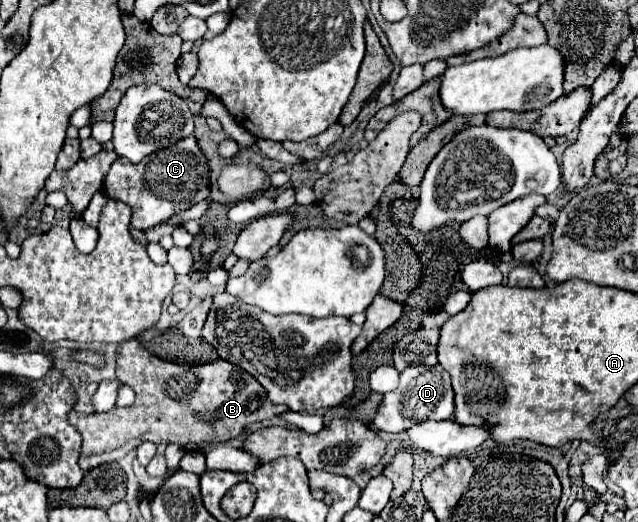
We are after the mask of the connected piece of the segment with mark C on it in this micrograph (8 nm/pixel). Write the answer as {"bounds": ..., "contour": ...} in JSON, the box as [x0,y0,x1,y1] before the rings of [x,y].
{"bounds":[103,137,209,229],"contour":[[[187,137],[183,141],[177,141],[175,145],[151,153],[147,159],[141,163],[129,163],[125,157],[119,157],[103,183],[103,191],[109,199],[123,201],[131,207],[131,225],[135,229],[149,229],[171,215],[185,211],[193,207],[195,203],[207,199],[209,195],[209,169],[207,163],[197,147],[195,137]]]}

